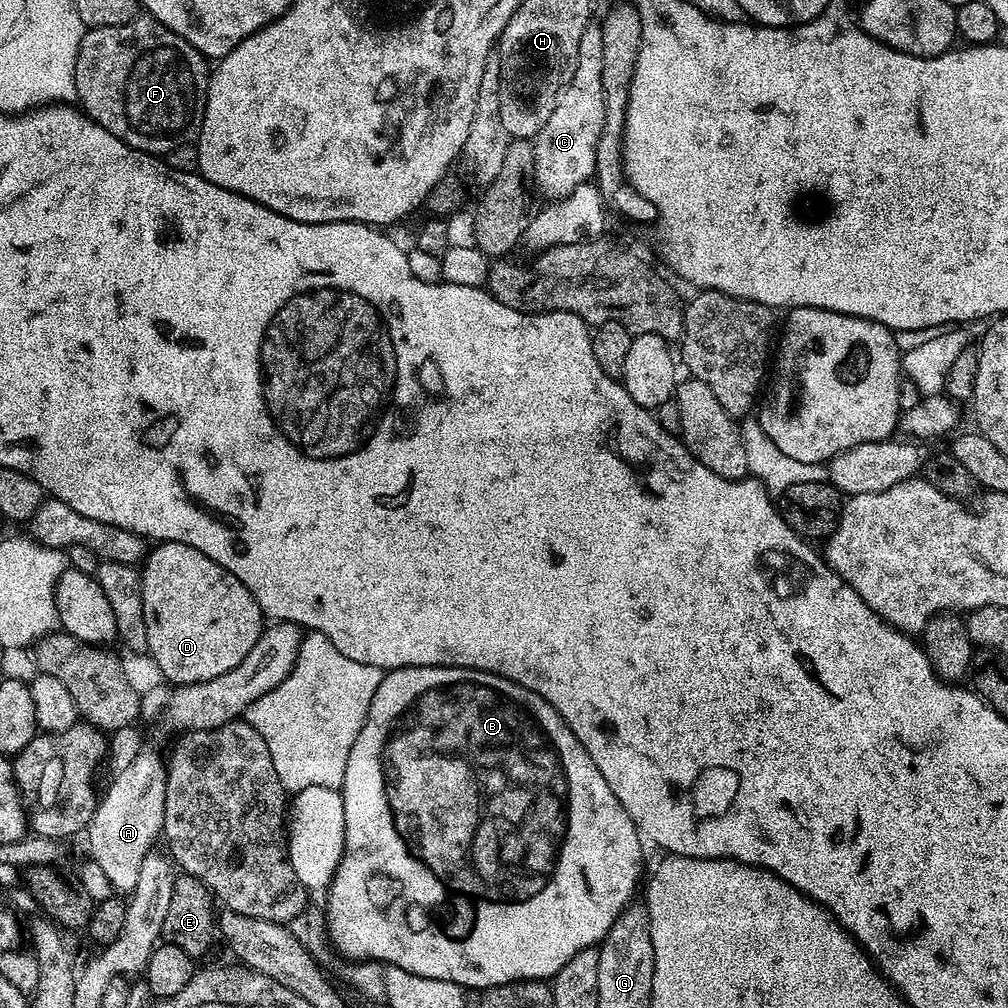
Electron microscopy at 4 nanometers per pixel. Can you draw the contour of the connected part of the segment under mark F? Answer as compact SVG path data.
M140 14L125 24L85 31L76 59L76 100L93 122L131 148L167 154L199 137L209 75L209 61L186 38Z

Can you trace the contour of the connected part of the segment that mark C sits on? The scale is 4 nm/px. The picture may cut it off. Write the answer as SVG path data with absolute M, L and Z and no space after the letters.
M589 26L578 42L578 58L572 67L568 85L560 91L554 114L532 140L534 150L535 191L551 202L570 194L580 184L589 183L596 175L598 138L604 125L602 94L602 34L599 27Z

